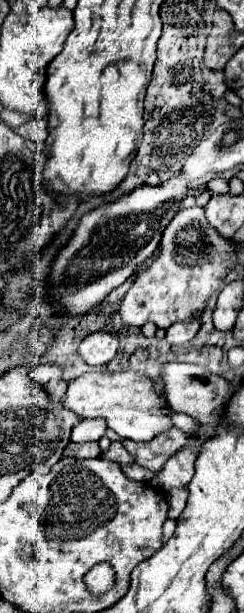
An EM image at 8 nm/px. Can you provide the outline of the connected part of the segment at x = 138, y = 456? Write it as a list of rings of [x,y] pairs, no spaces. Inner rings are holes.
[[[171,427],[163,435],[157,435],[157,439],[151,439],[151,443],[135,443],[129,439],[129,441],[123,441],[123,447],[131,453],[137,465],[149,471],[159,471],[175,451],[187,445],[187,441],[189,439],[181,429]]]

